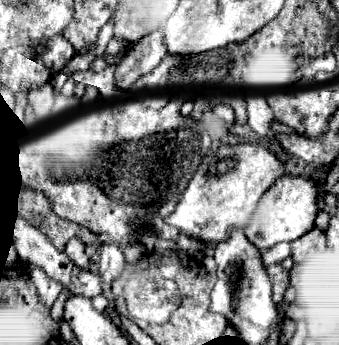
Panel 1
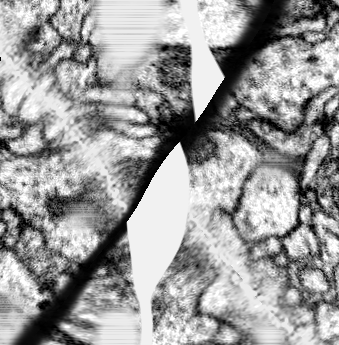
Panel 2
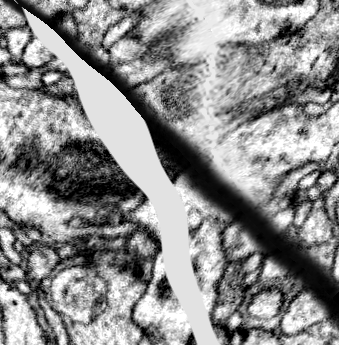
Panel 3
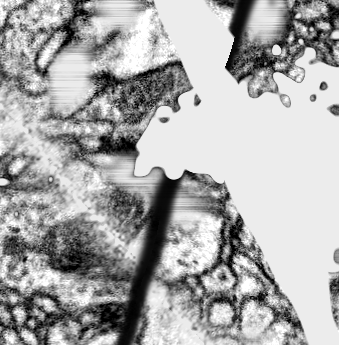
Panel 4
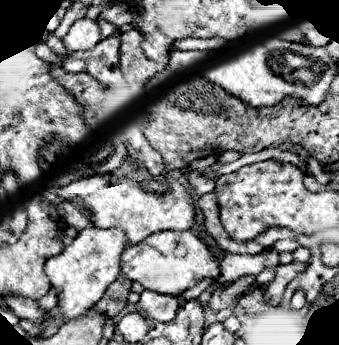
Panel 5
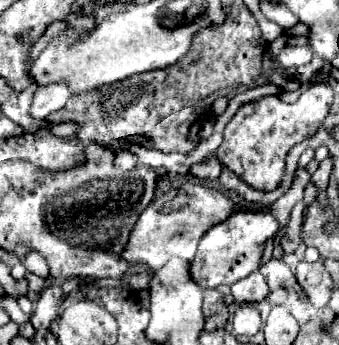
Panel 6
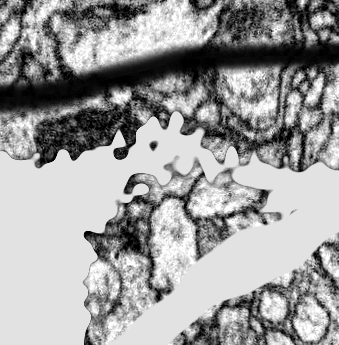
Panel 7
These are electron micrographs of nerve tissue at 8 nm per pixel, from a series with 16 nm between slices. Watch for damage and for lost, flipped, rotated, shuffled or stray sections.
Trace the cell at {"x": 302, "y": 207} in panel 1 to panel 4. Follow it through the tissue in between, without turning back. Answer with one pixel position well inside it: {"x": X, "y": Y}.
{"x": 185, "y": 245}

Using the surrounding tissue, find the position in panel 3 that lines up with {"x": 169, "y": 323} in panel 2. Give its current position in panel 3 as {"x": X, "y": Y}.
{"x": 103, "y": 323}

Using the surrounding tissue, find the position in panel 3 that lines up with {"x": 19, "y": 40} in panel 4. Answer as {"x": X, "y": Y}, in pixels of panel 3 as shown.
{"x": 98, "y": 10}

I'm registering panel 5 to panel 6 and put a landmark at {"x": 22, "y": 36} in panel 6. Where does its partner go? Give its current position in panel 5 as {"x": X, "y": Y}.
{"x": 188, "y": 23}

